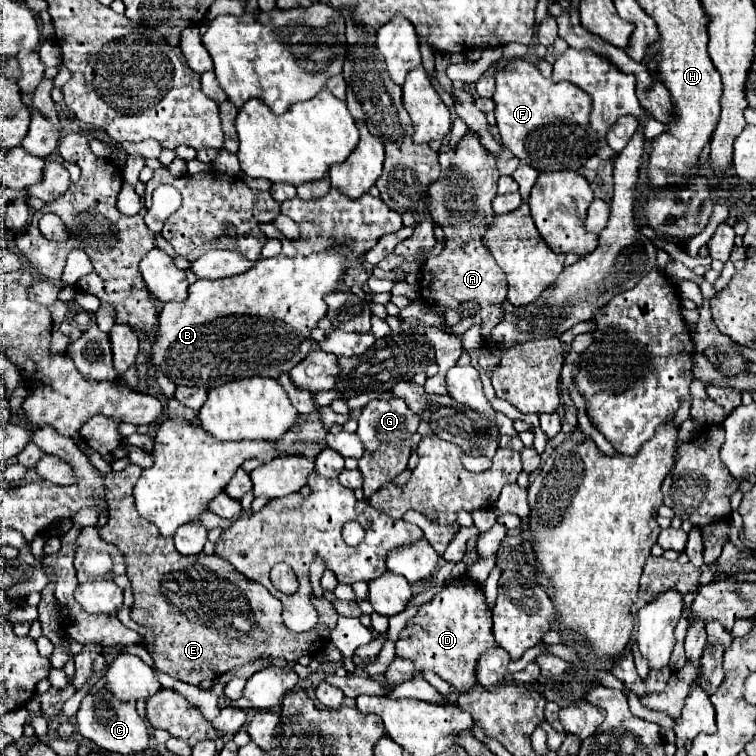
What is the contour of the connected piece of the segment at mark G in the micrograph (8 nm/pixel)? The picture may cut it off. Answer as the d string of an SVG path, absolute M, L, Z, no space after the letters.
M392 398L392 400L370 400L358 418L358 438L364 444L364 456L358 460L358 470L364 476L364 498L368 500L382 484L388 484L394 480L402 470L408 466L408 456L410 456L410 444L412 444L412 434L418 430L420 418L406 408L402 398Z

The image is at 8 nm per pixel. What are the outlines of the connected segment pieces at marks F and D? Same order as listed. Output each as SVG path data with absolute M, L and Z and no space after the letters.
M516 58L496 72L494 114L500 138L506 150L510 150L522 164L528 164L540 172L554 170L580 170L582 164L596 154L598 140L590 130L590 96L570 82L554 82L544 78L536 64Z
M464 574L450 582L430 602L422 604L418 614L408 622L396 642L396 656L408 658L418 672L430 670L446 680L456 692L466 692L476 686L474 662L484 654L486 648L494 648L490 612L486 606L484 592Z

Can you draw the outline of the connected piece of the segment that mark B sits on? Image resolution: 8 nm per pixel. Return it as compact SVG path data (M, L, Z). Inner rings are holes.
M336 244L322 252L312 252L308 256L284 256L260 258L254 266L238 276L220 280L196 280L188 288L188 298L184 302L168 302L162 308L160 324L156 330L156 342L152 346L152 360L174 384L182 386L202 386L212 390L232 380L266 376L278 378L290 372L300 360L306 358L314 340L310 332L326 316L328 306L324 302L326 294L338 290L338 282L344 276L344 254Z

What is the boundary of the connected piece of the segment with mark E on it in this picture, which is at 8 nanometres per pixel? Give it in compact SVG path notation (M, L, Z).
M126 466L120 472L106 474L106 496L110 498L110 520L106 526L100 528L100 536L106 542L112 542L118 546L126 556L126 576L132 582L134 592L134 604L130 608L130 618L142 626L152 628L154 632L154 650L152 658L158 670L166 672L168 676L188 682L188 684L200 684L202 680L214 680L222 672L234 668L252 664L262 658L286 658L288 662L296 662L302 656L314 656L322 648L322 628L326 626L326 640L336 626L338 614L334 606L324 600L312 595L312 603L316 606L320 618L318 624L310 632L295 633L286 630L282 624L282 610L278 598L274 598L264 586L258 586L254 582L248 582L238 574L228 562L222 562L218 556L206 556L204 552L188 558L178 554L174 548L172 538L160 538L160 532L154 524L144 520L134 506L132 488L136 480L140 478L142 468L140 466Z

